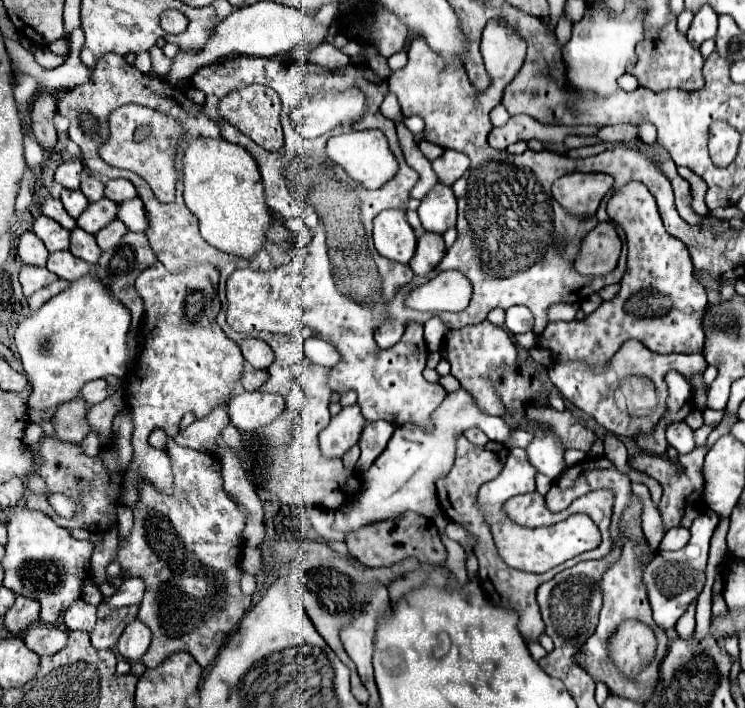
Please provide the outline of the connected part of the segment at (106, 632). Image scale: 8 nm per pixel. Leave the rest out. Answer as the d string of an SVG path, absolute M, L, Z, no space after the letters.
M98 606L98 620L96 626L90 634L92 638L92 646L98 650L104 648L114 648L120 634L124 632L124 628L136 620L136 612L138 606L128 606L128 608L118 608L118 610L110 610L108 606Z

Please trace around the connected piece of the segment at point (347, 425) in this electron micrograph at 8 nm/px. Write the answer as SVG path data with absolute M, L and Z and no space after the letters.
M344 406L340 414L332 416L330 424L320 432L320 450L324 456L342 456L356 442L366 426L366 418L360 412L360 406Z

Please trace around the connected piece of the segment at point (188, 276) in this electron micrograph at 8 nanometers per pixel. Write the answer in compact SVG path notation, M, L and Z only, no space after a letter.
M154 262L140 274L140 278L136 278L136 290L144 300L146 324L142 326L142 350L136 368L136 376L140 382L126 384L126 404L130 408L134 422L134 434L132 434L134 458L132 458L132 466L126 472L126 480L130 484L136 484L138 480L148 480L154 482L154 486L158 486L160 493L172 494L174 479L169 456L164 451L152 448L148 444L148 436L156 428L162 428L168 436L176 436L180 432L180 420L186 412L194 412L196 418L204 418L214 406L218 406L220 402L232 396L232 386L244 370L244 356L238 344L226 338L226 334L216 322L216 316L220 312L218 280L220 280L220 270L208 262L188 266L178 274L172 274L162 262Z

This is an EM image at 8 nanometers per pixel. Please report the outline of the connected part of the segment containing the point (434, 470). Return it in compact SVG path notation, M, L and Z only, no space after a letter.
M460 388L458 392L450 392L444 398L442 406L438 406L438 410L434 412L434 430L430 434L418 430L418 426L400 426L394 430L386 450L378 456L370 470L362 474L364 484L356 500L336 512L334 530L348 534L350 530L358 530L364 524L400 518L406 512L430 516L438 508L434 482L442 478L442 474L446 474L454 464L456 436L468 430L470 426L478 426L494 442L500 444L512 442L512 426L504 418L482 414L464 388Z

